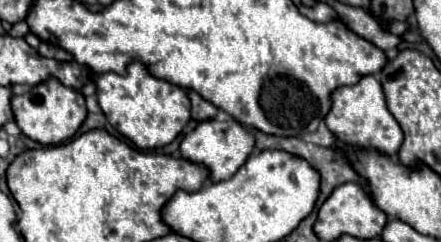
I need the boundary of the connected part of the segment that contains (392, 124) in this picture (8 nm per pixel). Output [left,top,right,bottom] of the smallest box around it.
[325,74,403,156]

